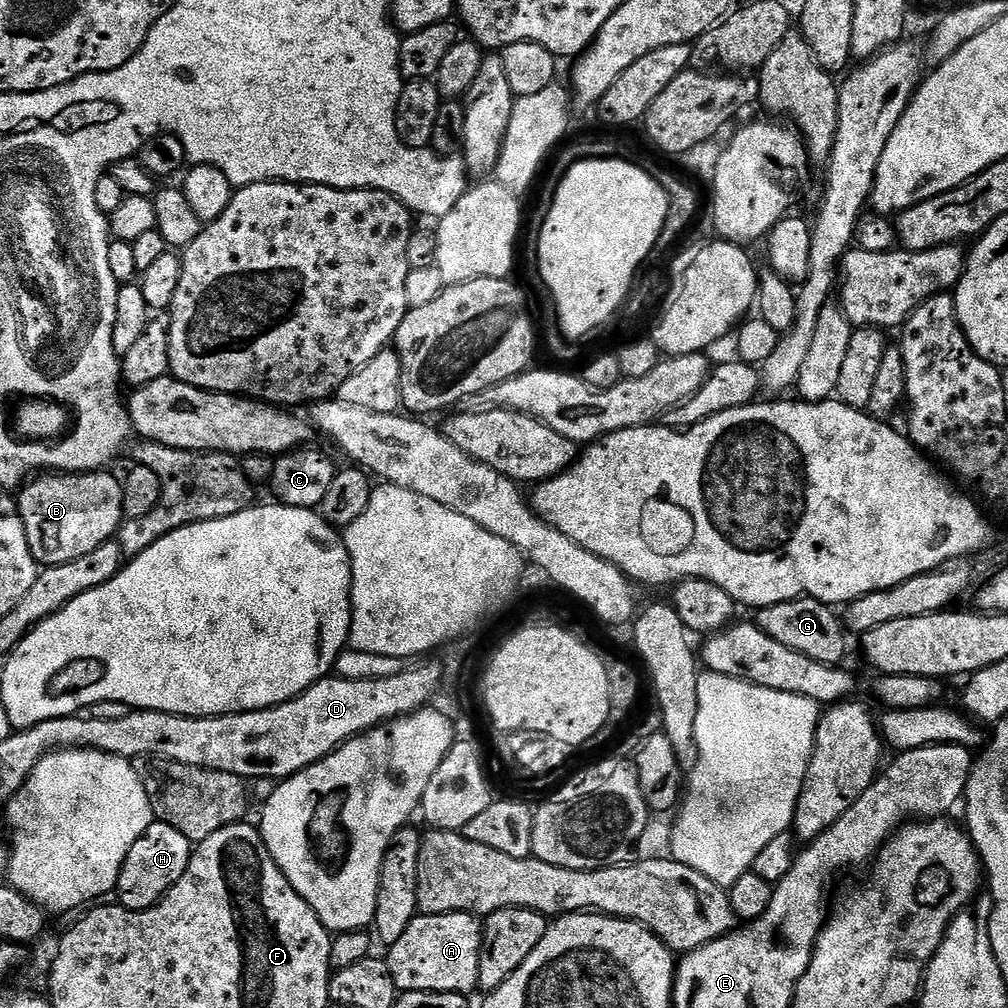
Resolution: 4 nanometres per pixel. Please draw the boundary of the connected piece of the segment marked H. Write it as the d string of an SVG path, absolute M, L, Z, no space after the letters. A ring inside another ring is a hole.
M153 822L146 834L130 846L130 854L126 854L126 862L122 862L115 890L120 907L132 912L153 908L175 886L178 878L186 874L193 851L193 841L188 840L186 834L174 830L174 826L169 824Z

